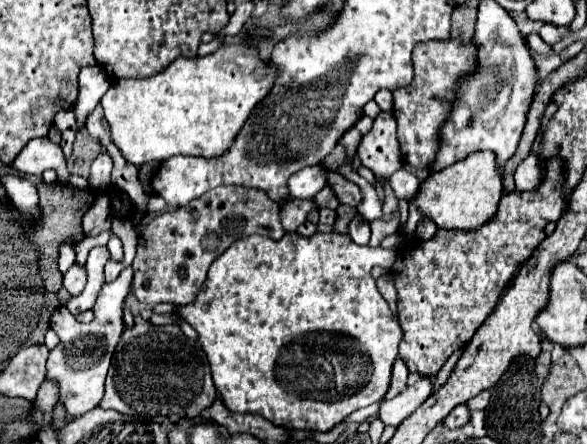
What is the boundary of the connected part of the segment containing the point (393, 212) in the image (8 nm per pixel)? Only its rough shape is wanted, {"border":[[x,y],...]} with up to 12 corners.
{"border":[[384,184],[383,216],[370,222],[368,245],[378,247],[400,221],[398,199]]}

